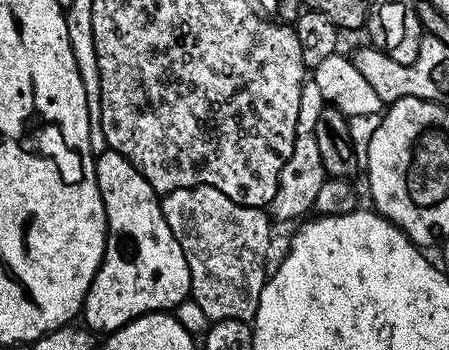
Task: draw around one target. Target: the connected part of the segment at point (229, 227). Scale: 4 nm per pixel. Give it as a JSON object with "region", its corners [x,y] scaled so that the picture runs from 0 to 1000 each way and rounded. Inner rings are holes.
{"region":[[[405,534],[370,549],[361,560],[363,617],[412,723],[425,794],[423,851],[457,894],[463,917],[526,911],[539,923],[559,923],[572,894],[581,826],[597,803],[595,714],[604,706],[606,629],[592,600],[572,591],[546,591],[530,569],[514,569],[492,540],[472,534]]]}

